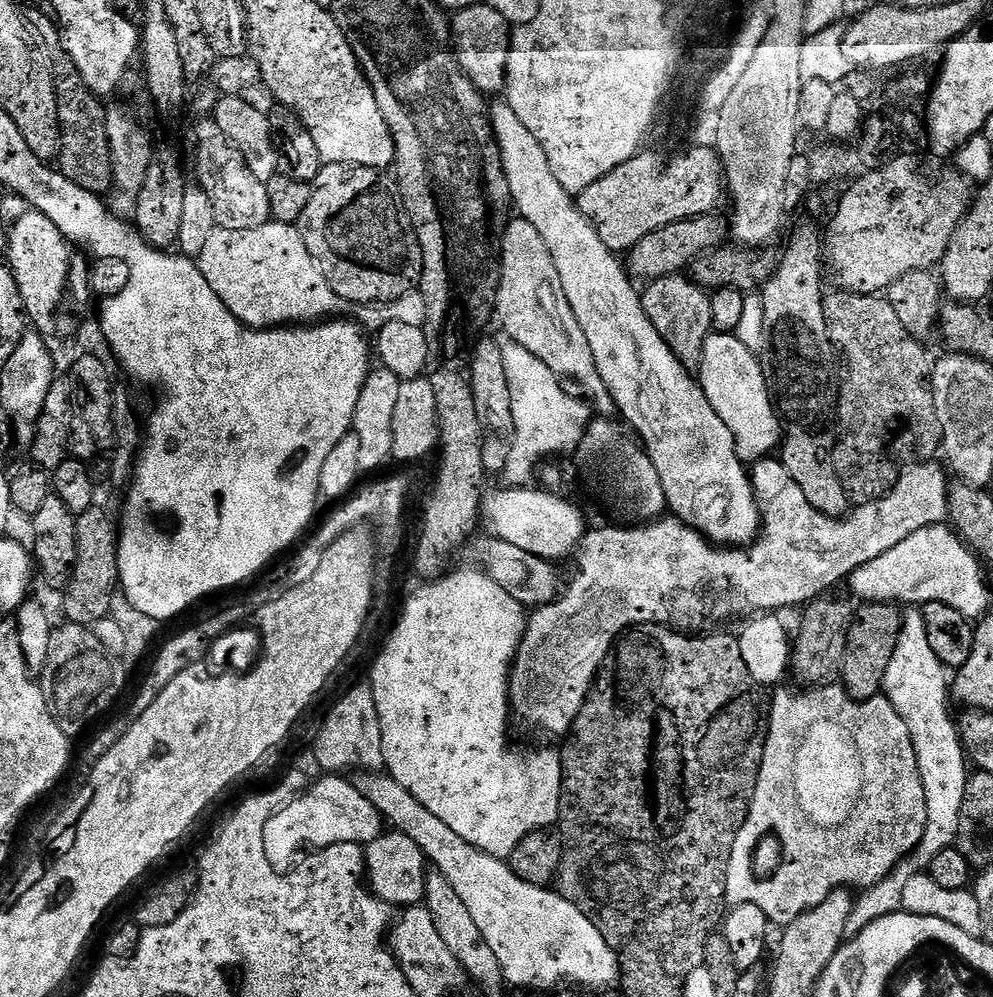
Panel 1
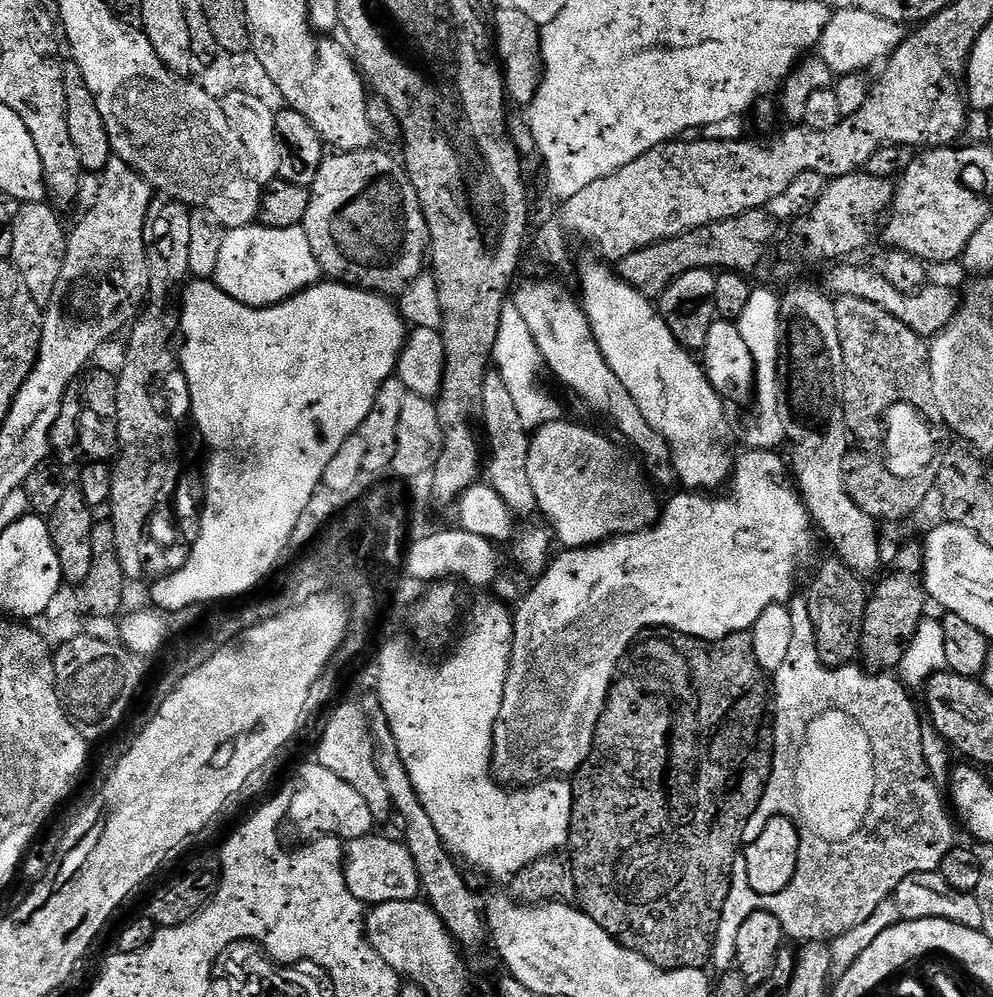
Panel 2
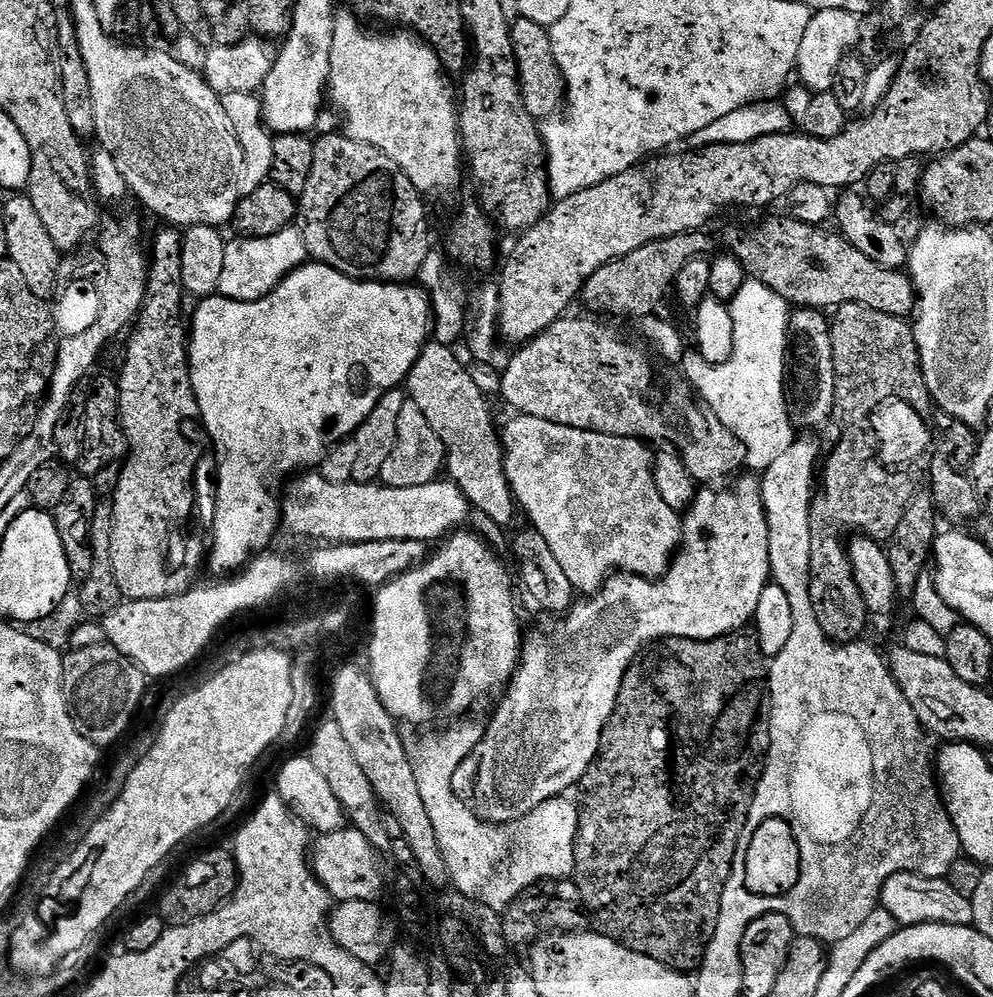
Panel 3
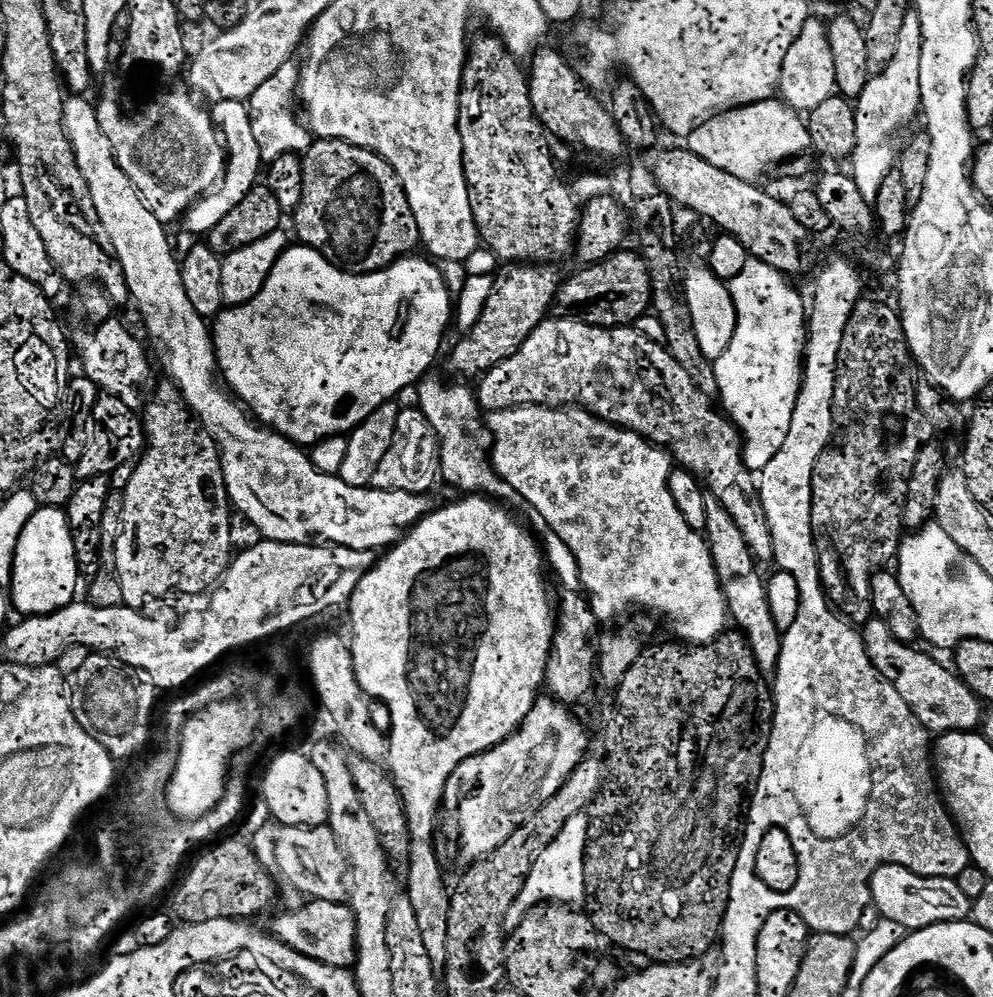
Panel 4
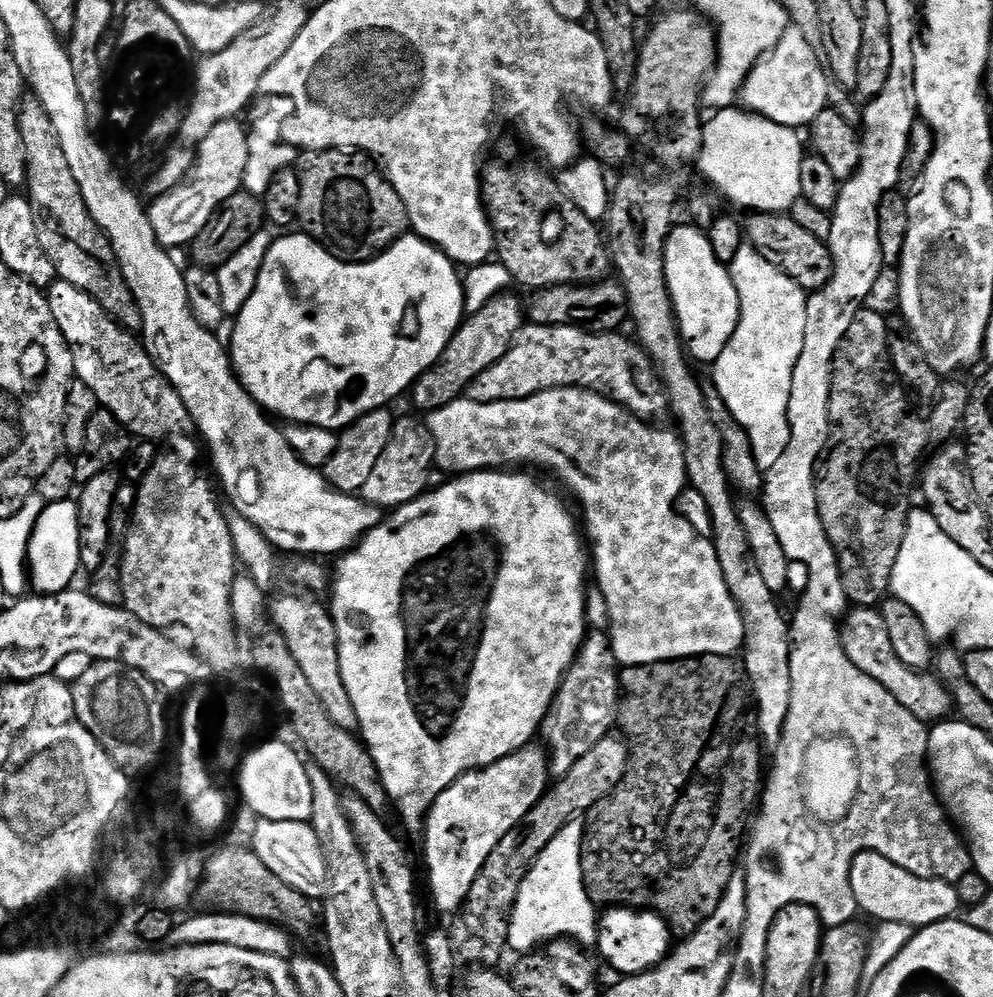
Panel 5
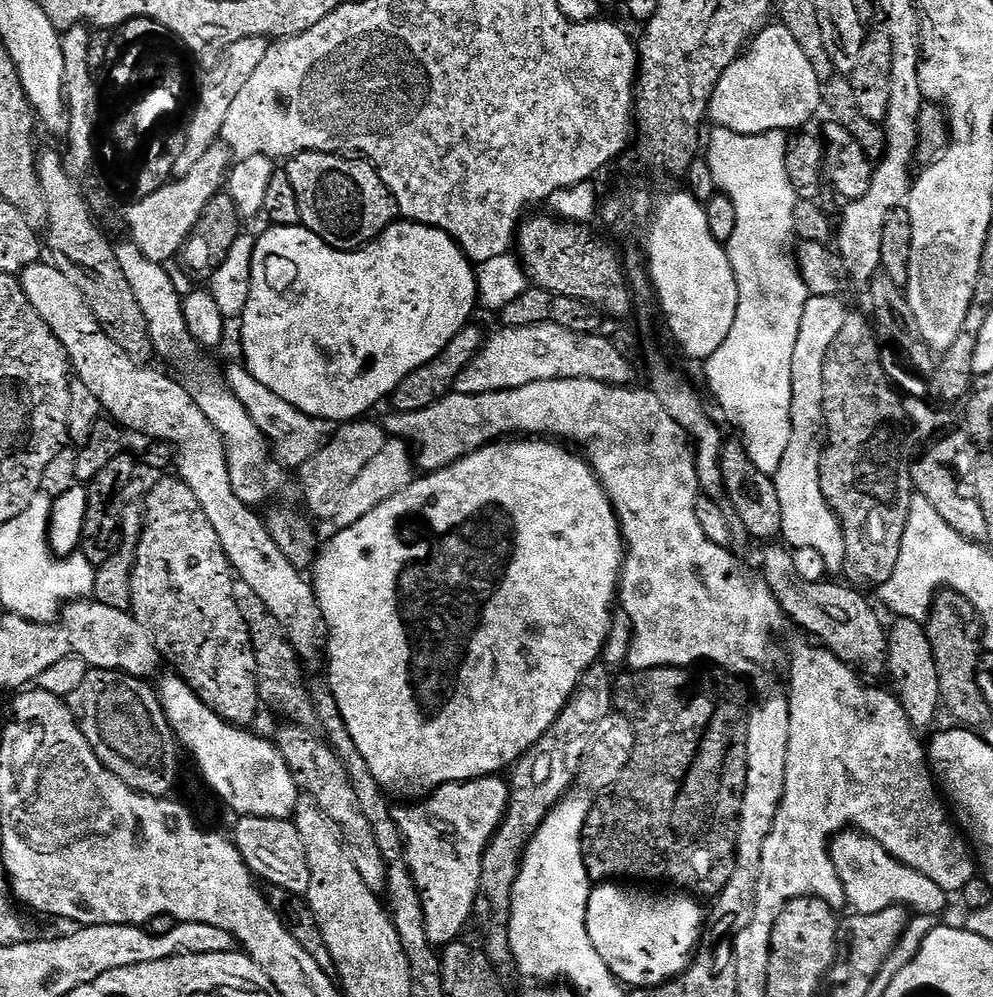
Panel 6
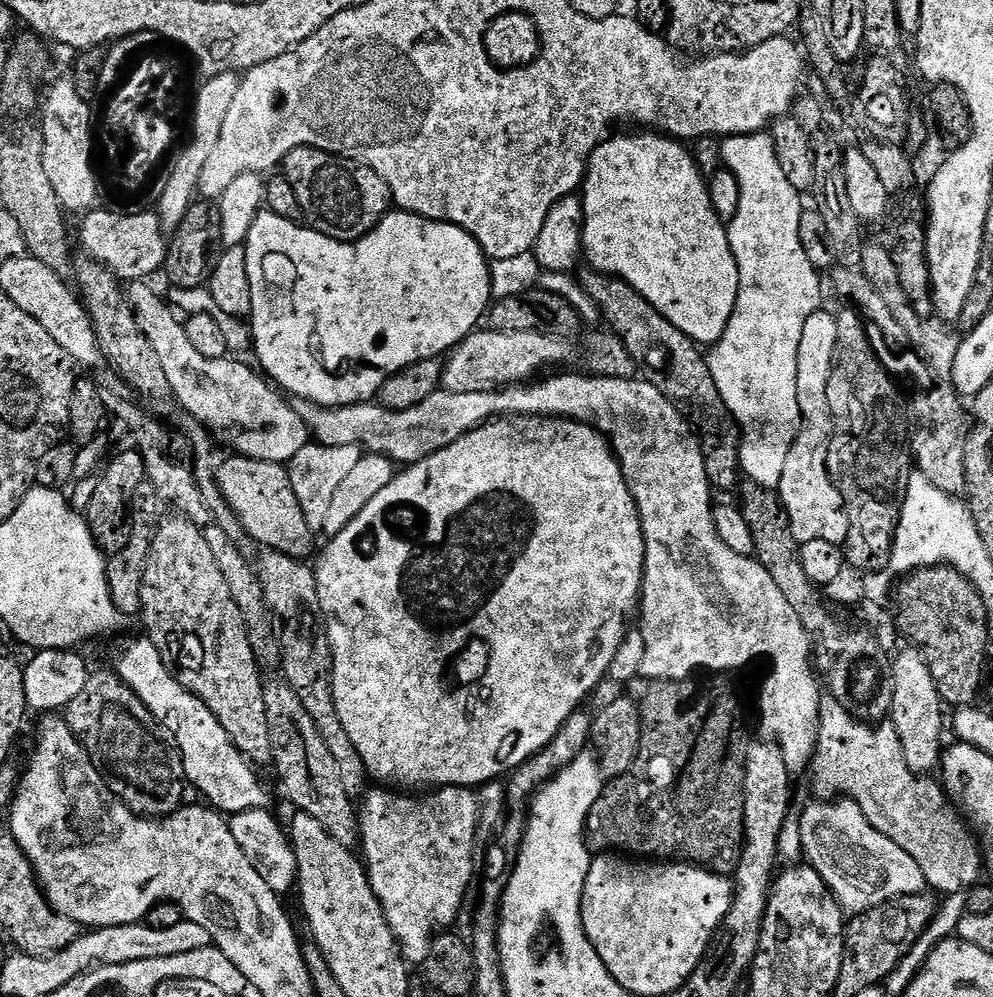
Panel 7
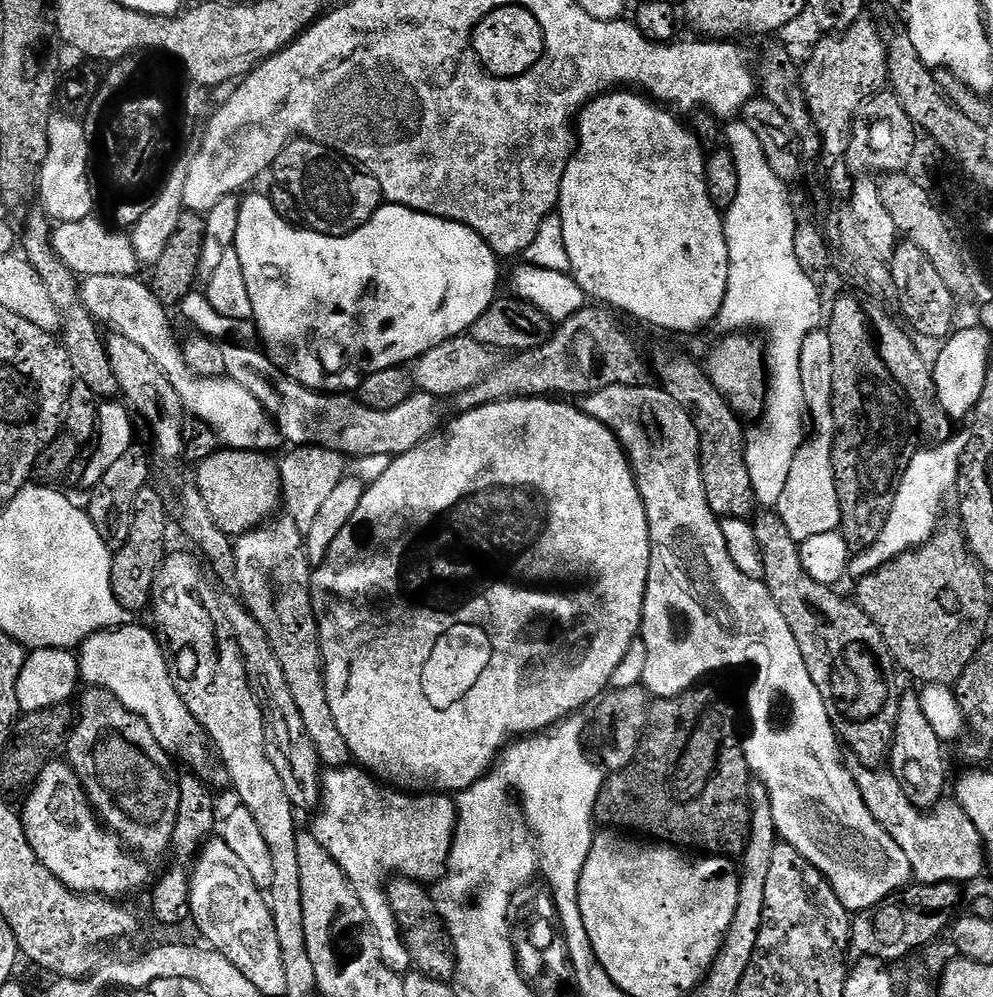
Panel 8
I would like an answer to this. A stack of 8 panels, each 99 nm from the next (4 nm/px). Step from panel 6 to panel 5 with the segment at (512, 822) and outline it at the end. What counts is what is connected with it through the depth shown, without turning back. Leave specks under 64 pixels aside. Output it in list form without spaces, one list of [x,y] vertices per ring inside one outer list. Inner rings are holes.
[[[589,631],[540,725],[539,735],[542,740],[544,736],[548,767],[553,777],[570,774],[570,768],[578,762],[578,758],[582,758],[582,754],[587,754],[592,747],[598,746],[598,742],[602,742],[602,738],[610,735],[618,720],[619,702],[620,672],[612,653],[609,633]]]

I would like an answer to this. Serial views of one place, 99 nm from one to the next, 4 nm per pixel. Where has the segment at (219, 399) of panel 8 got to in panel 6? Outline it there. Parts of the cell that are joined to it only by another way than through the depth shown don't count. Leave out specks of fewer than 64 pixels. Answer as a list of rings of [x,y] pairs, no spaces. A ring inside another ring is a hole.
[[[237,366],[230,369],[228,376],[226,375],[226,386],[245,407],[246,414],[255,422],[258,430],[262,430],[276,459],[284,465],[285,469],[298,470],[320,449],[322,435],[320,436],[319,428],[321,427],[317,421],[302,414],[296,407],[290,406],[290,402],[282,402],[282,398],[278,398],[274,390],[266,390],[266,386],[262,386],[258,378],[251,376],[247,368]]]

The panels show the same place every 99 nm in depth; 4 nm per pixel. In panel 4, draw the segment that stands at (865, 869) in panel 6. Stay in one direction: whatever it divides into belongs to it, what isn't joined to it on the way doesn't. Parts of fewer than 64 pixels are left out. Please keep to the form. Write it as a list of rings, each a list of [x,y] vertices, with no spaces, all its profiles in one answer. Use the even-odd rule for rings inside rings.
[[[883,863],[872,874],[872,908],[890,922],[898,922],[905,930],[929,928],[935,924],[952,924],[955,920],[968,920],[973,901],[958,890],[955,880],[941,876],[919,876],[902,866]]]

